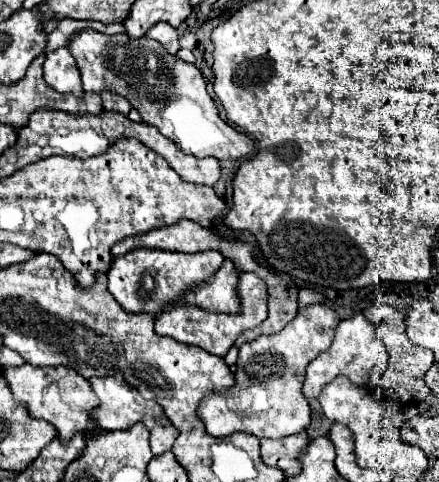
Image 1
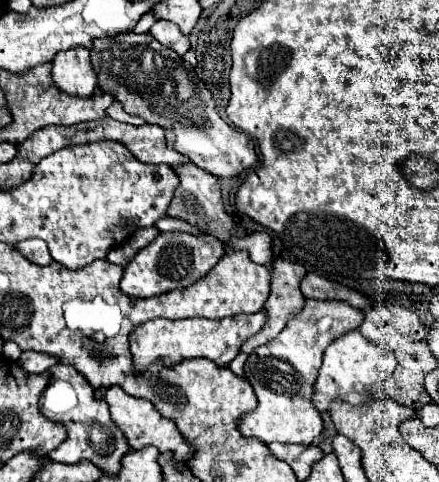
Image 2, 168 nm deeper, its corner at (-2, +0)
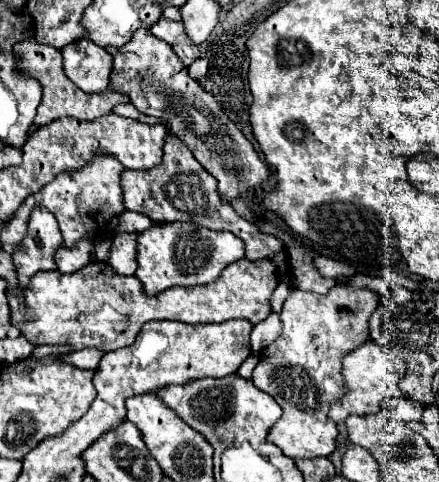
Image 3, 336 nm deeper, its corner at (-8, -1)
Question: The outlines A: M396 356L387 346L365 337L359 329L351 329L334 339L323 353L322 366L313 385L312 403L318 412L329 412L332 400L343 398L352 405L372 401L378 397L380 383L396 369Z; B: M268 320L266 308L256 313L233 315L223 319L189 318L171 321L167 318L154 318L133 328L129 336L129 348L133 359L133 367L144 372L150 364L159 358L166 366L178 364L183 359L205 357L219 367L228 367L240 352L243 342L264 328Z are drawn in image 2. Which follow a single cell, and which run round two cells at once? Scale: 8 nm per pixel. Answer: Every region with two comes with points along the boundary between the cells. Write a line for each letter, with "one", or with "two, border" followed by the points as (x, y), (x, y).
A: one
B: one

